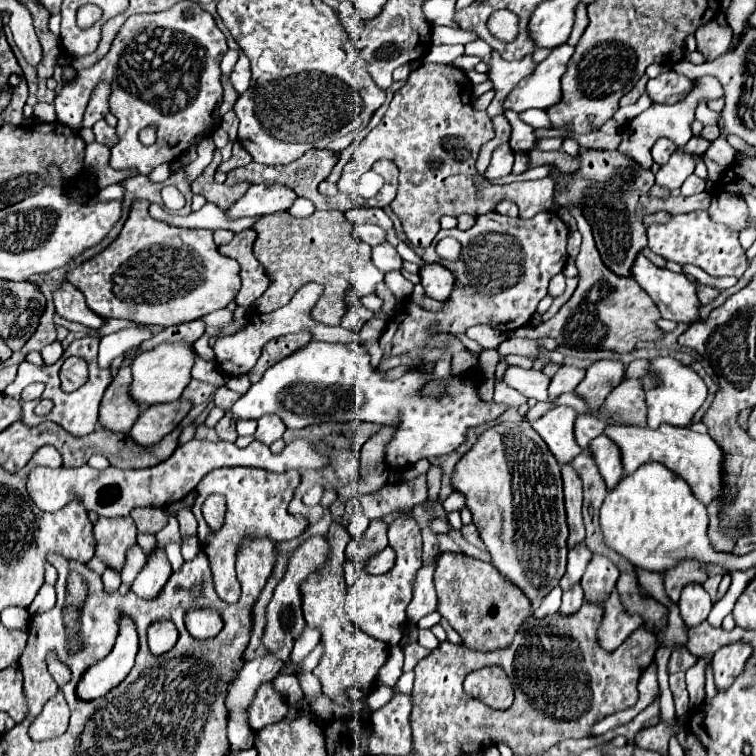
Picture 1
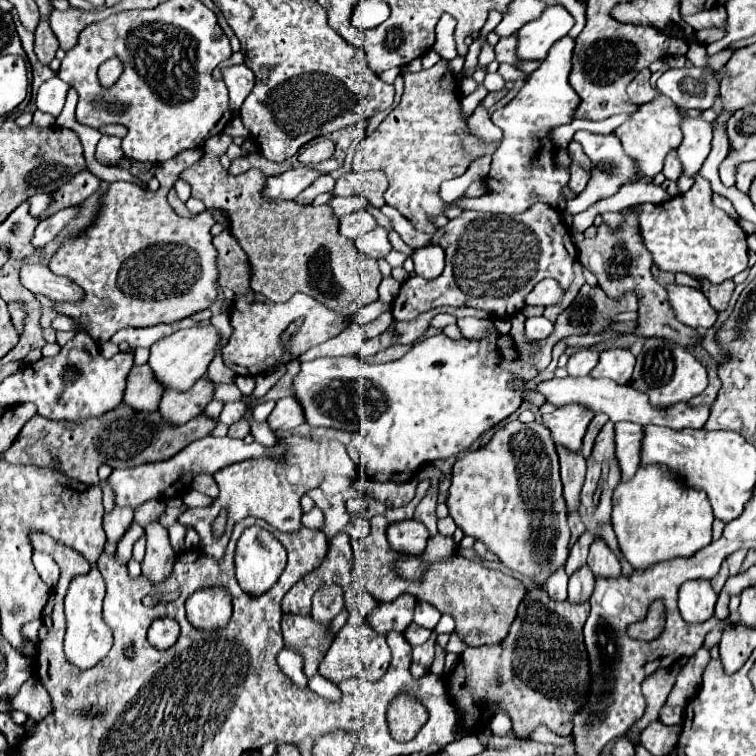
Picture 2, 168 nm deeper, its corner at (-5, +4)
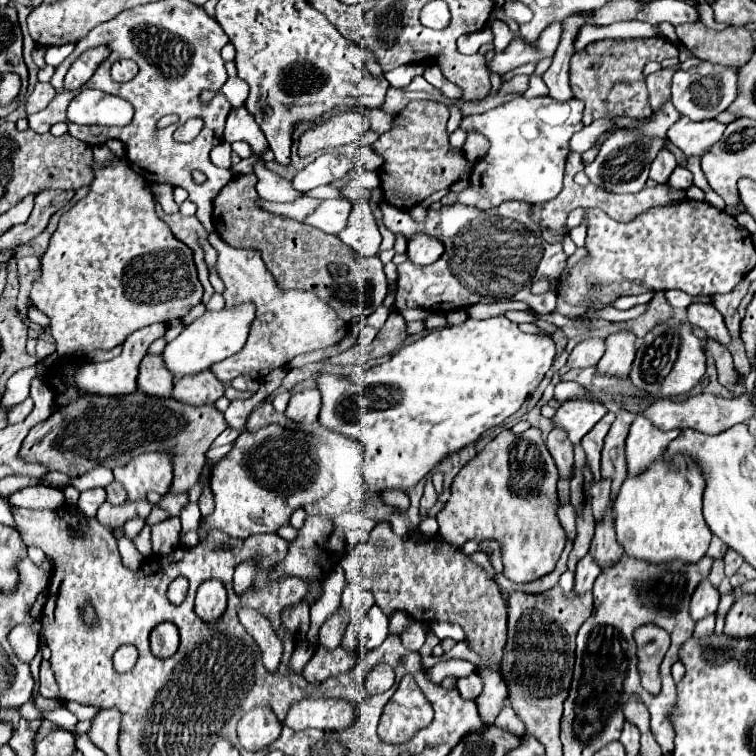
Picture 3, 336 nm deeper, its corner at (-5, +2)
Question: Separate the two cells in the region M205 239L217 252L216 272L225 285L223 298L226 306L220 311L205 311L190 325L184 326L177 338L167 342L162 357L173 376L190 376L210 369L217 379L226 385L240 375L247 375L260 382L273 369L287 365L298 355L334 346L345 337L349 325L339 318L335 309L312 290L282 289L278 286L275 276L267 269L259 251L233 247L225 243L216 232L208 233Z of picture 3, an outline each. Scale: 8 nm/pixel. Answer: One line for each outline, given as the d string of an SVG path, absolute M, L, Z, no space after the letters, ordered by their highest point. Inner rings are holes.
M216 232L208 233L205 239L217 252L216 272L225 285L223 298L226 306L246 302L254 302L256 306L256 316L243 349L210 368L223 384L229 385L240 375L260 382L273 369L287 365L298 355L334 346L345 337L349 325L339 318L335 309L312 290L282 289L278 286L259 251L233 247Z
M254 302L225 306L220 311L205 311L190 325L184 326L177 338L167 342L162 353L164 364L176 378L194 375L205 371L205 369L210 369L213 364L219 363L227 357L232 357L243 349L255 316L256 306Z

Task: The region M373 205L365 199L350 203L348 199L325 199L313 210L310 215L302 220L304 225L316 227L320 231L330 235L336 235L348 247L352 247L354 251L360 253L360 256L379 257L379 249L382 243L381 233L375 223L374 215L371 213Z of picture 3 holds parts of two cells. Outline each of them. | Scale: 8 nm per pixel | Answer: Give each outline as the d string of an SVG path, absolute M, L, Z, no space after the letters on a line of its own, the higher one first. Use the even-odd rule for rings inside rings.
M346 198L321 200L315 210L302 222L324 233L336 235L347 226L351 209L352 203Z
M369 200L354 201L347 226L336 234L343 244L365 257L379 257L379 246L382 243L381 233L371 213L372 208Z

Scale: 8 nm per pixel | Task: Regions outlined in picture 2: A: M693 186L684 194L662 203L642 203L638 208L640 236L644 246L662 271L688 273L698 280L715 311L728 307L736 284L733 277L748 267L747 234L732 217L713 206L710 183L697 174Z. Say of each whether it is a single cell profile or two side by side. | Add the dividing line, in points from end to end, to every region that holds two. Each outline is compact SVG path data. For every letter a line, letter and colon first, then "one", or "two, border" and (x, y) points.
A: two, border (697, 279), (704, 277), (716, 283), (726, 279), (731, 280)

